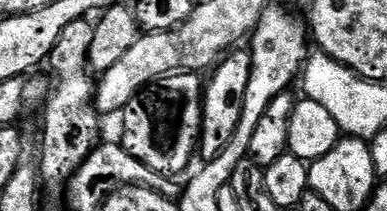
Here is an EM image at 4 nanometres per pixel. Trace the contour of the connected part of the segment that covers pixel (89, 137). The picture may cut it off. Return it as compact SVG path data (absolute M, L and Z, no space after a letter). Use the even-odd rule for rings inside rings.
M89 19L77 20L64 26L60 38L56 38L56 46L50 55L48 68L58 72L58 84L56 80L44 105L46 113L42 116L40 176L45 183L47 180L50 184L61 185L69 181L74 171L92 155L100 143L98 137L100 113L94 107L96 80L90 66L93 41L94 24Z

